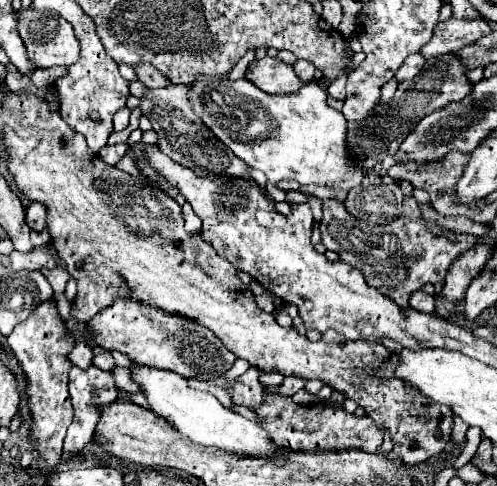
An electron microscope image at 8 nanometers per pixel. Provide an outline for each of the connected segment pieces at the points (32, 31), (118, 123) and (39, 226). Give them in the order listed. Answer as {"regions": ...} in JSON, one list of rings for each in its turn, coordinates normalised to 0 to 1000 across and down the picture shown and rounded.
{"regions":[[[[46,19],[42,39],[38,39],[38,72],[54,97],[54,113],[62,117],[62,130],[74,142],[91,142],[107,134],[135,138],[159,121],[159,84],[147,72],[147,56],[127,35],[119,35],[111,23]]],[[[249,218],[239,224],[227,241],[227,272],[239,272],[249,267],[260,257],[264,226]]],[[[62,418],[54,426],[54,463],[70,475],[95,471],[95,426],[78,418]]]]}

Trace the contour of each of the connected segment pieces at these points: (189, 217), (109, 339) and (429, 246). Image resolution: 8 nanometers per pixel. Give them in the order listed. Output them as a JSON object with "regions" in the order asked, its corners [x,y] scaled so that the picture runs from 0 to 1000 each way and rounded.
{"regions":[[[[378,416],[368,422],[368,442],[372,442],[372,471],[376,471],[380,479],[400,475],[404,455],[400,455],[400,447],[388,438],[388,430],[384,430],[384,422]]],[[[235,611],[223,632],[199,640],[183,660],[175,660],[175,681],[203,714],[219,722],[231,718],[256,726],[284,751],[340,759],[368,772],[372,780],[429,784],[461,763],[473,743],[473,730],[457,722],[453,710],[396,660],[352,652],[352,644],[336,648],[336,640],[320,632],[288,628],[284,619],[256,619],[247,611]]],[[[823,405],[811,418],[811,438],[783,463],[738,463],[698,438],[694,422],[678,409],[650,414],[650,451],[646,451],[646,496],[658,512],[678,516],[686,537],[698,537],[714,553],[734,566],[738,586],[755,591],[771,607],[787,611],[799,628],[823,628],[823,603],[839,599],[851,582],[871,582],[891,591],[895,566],[907,541],[952,512],[968,488],[920,479],[920,475],[887,475],[887,484],[859,471],[847,447],[847,422],[835,405]]]]}

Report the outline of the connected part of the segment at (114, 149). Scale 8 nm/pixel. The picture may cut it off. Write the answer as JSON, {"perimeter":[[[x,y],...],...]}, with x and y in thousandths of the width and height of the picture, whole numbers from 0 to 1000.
{"perimeter":[[[252,294],[211,298],[211,302],[199,311],[199,323],[203,323],[211,335],[219,335],[219,340],[233,340],[239,327],[247,323],[252,311],[256,311],[256,298]]]}

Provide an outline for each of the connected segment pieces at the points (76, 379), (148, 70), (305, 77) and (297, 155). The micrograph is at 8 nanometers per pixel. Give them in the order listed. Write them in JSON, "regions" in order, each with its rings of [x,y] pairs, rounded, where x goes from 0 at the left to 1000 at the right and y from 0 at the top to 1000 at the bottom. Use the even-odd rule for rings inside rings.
{"regions":[[[[183,751],[179,759],[147,755],[139,767],[139,813],[147,825],[151,854],[147,854],[147,870],[135,883],[135,899],[127,912],[127,940],[167,928],[171,916],[187,903],[191,879],[199,870],[199,850],[207,846],[207,833],[223,833],[235,821],[235,796],[227,788],[227,776],[219,767],[195,759],[191,751]]],[[[276,134],[272,146],[280,154],[280,167],[292,171],[298,181],[320,183],[344,171],[336,158],[328,158],[328,150],[320,150],[316,142],[308,142],[308,134]]],[[[602,121],[602,126],[590,134],[590,142],[594,142],[594,150],[602,154],[602,163],[606,163],[606,167],[626,167],[626,163],[630,163],[634,138],[630,138],[622,126]]],[[[396,163],[384,204],[412,257],[497,340],[537,360],[545,377],[598,372],[602,381],[662,385],[702,397],[738,352],[698,307],[698,249],[658,216],[658,191],[630,167],[590,195],[537,195],[497,163]],[[618,208],[638,208],[638,228]]]]}

